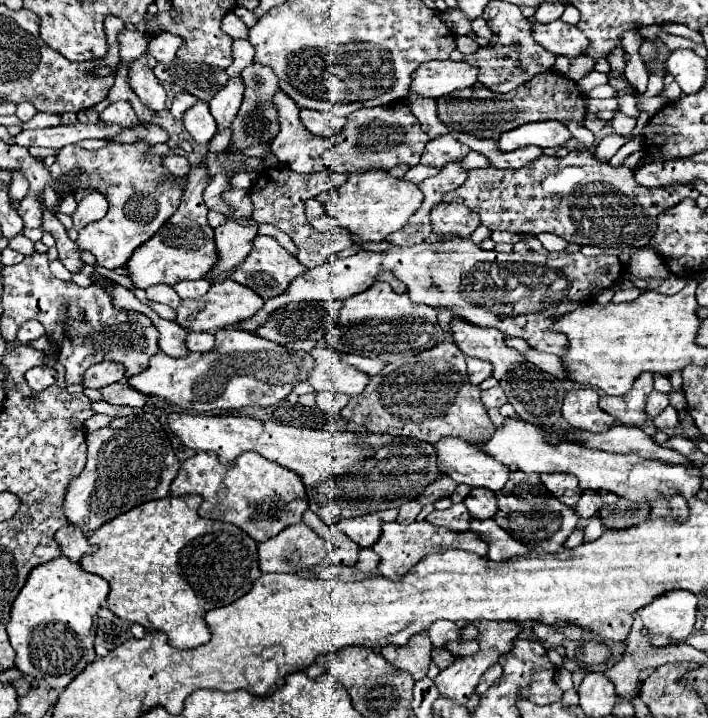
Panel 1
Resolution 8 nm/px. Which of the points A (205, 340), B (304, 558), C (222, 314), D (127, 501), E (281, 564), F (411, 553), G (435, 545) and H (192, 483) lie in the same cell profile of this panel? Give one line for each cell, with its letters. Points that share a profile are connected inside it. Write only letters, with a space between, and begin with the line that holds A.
A
B E
C
D
F G
H

